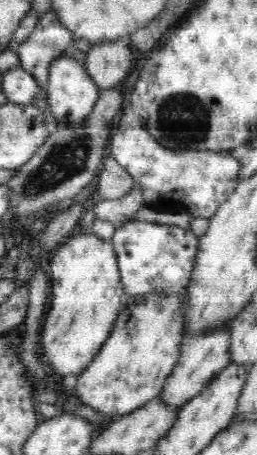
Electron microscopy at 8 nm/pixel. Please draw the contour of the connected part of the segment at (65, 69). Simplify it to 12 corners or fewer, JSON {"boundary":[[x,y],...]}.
{"boundary":[[65,53],[49,64],[52,126],[83,127],[101,89]]}

